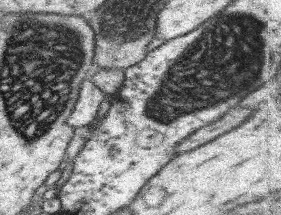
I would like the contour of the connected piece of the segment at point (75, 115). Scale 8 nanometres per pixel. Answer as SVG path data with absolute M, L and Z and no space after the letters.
M84 80L80 84L78 97L73 109L65 119L66 125L73 129L77 127L90 127L103 99L104 96L101 94L101 91L94 87L90 81Z

